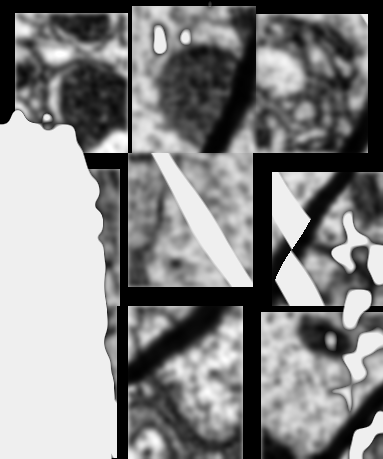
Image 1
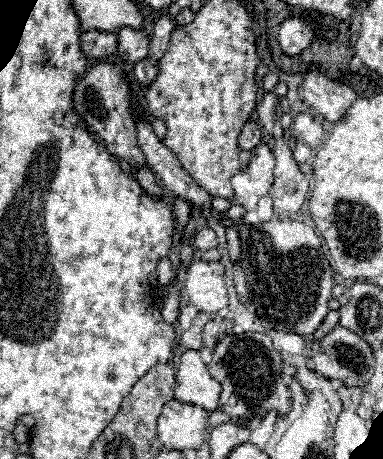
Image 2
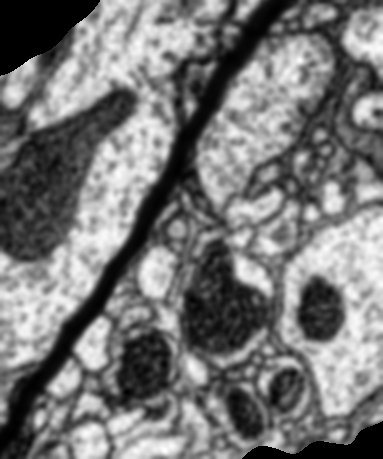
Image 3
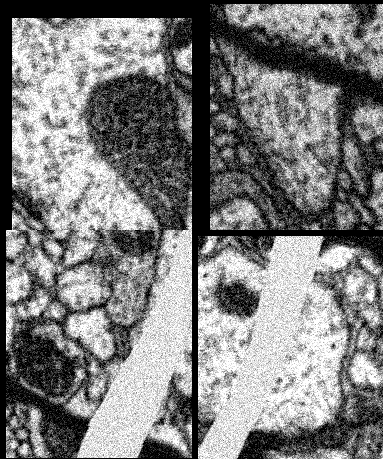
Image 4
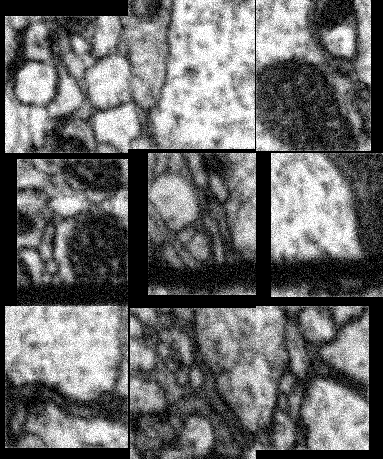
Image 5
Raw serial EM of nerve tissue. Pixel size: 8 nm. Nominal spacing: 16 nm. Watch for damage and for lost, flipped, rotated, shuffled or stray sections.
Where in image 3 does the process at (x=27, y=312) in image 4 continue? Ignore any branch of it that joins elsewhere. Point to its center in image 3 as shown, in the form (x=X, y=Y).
(x=89, y=403)

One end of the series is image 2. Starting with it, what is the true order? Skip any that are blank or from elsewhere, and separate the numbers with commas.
2, 5, 3, 1, 4

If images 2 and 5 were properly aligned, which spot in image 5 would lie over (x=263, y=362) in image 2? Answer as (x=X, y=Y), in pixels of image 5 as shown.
(x=83, y=174)

